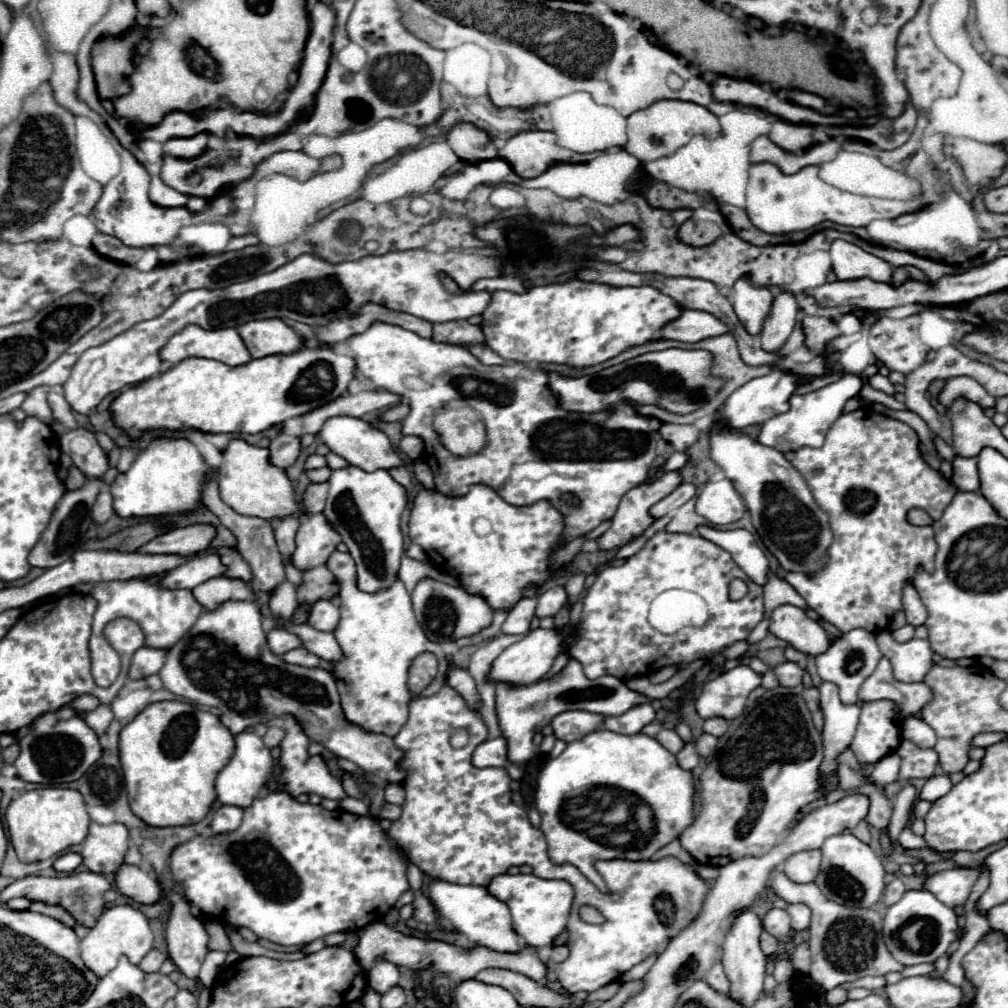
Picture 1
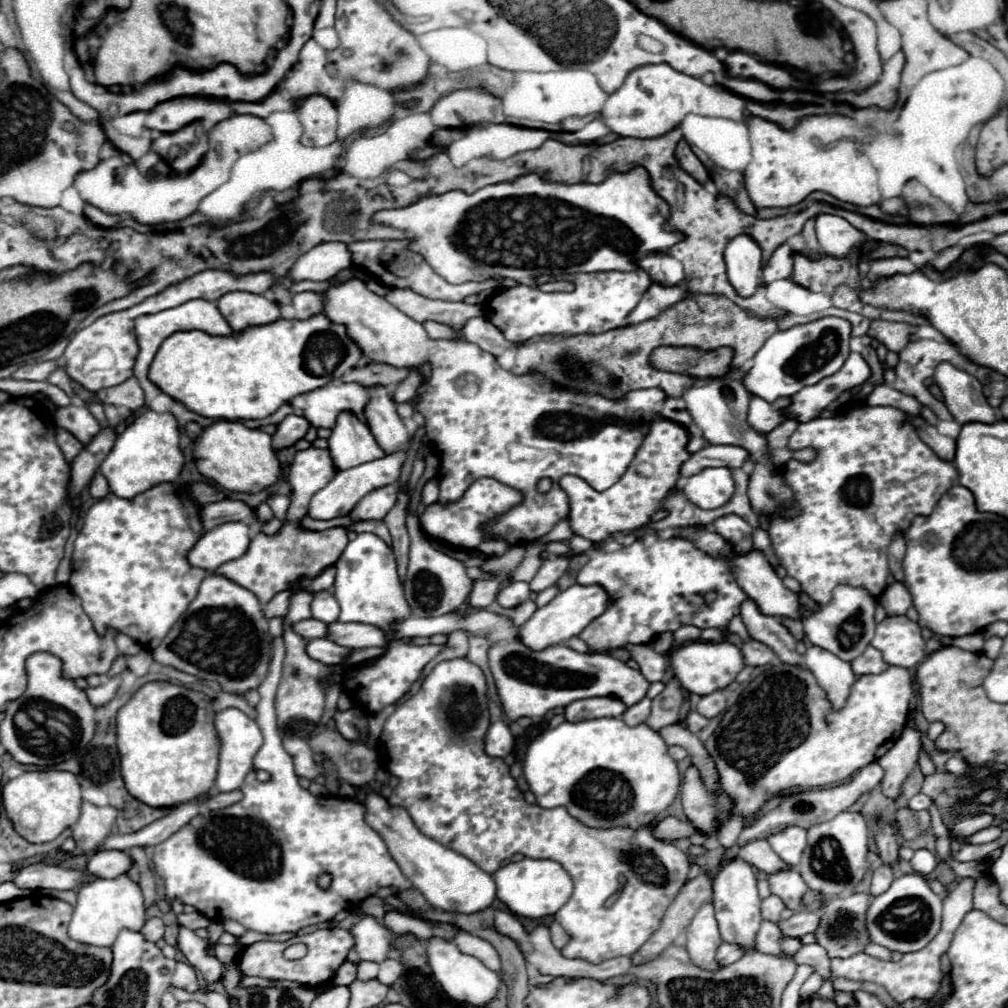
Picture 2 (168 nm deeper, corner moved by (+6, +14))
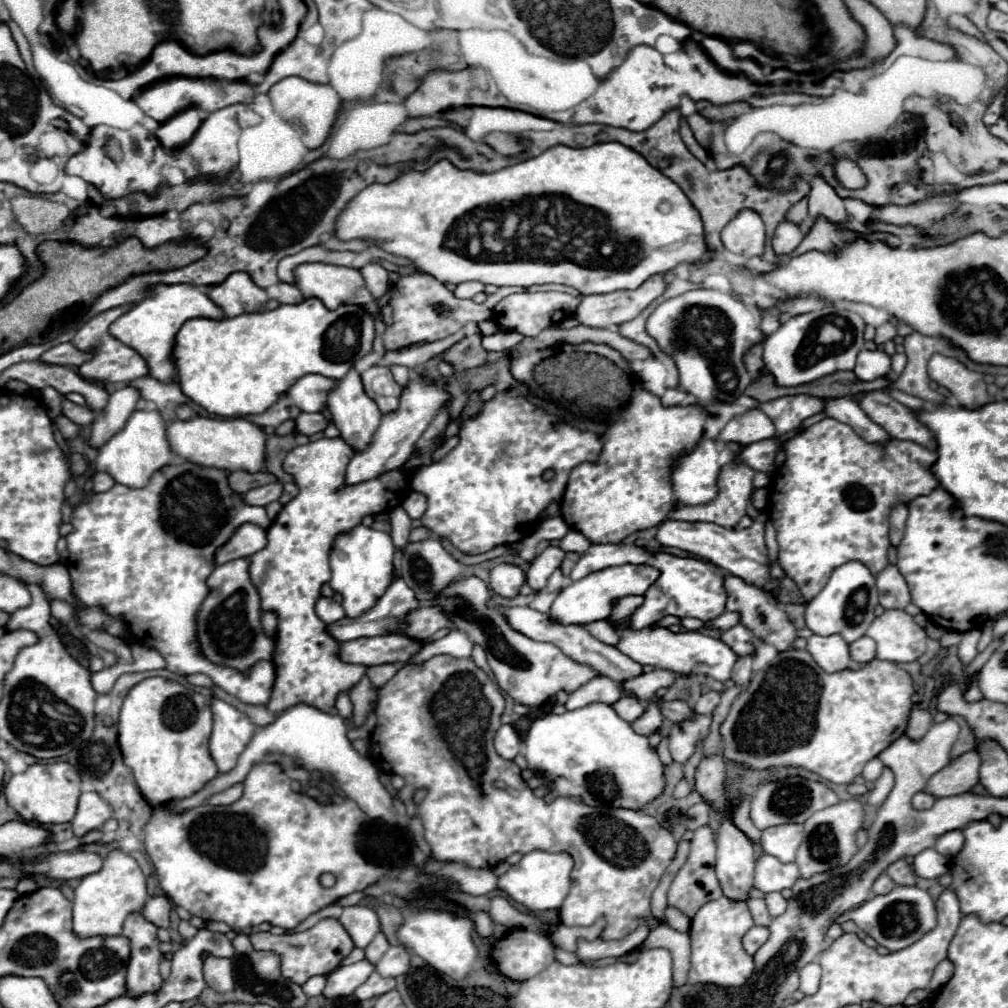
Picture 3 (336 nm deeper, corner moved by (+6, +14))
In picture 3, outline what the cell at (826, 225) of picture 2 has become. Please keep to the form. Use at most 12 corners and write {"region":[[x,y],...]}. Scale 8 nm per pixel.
{"region":[[815,177],[809,193],[813,221],[825,217],[829,223],[847,223],[843,199]]}

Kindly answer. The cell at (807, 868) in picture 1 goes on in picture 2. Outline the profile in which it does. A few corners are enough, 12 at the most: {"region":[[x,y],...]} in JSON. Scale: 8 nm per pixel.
{"region":[[787,827],[767,837],[773,851],[791,867],[799,865],[807,831]]}

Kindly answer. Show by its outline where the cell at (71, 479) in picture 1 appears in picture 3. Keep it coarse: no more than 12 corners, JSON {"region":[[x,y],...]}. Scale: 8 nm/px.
{"region":[[61,415],[55,423],[63,439],[75,439],[79,427]]}

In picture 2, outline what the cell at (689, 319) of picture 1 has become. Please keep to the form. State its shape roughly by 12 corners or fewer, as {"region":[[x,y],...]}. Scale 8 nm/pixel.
{"region":[[653,281],[627,315],[635,325],[681,301],[687,291]]}

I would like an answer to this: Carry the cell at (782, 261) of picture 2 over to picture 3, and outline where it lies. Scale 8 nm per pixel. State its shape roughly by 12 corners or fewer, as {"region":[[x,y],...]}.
{"region":[[783,221],[773,235],[775,255],[789,255],[803,241],[801,225]]}

